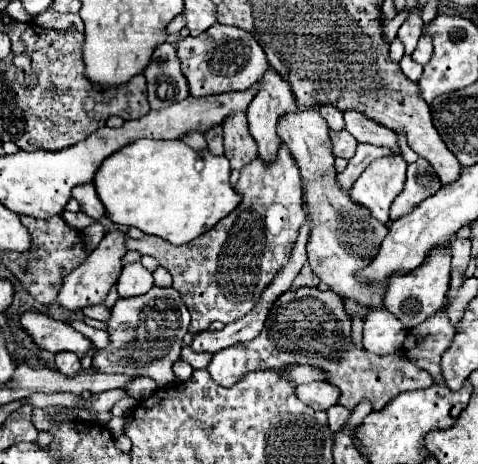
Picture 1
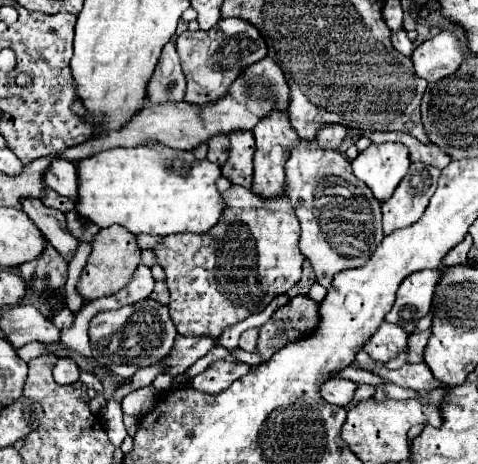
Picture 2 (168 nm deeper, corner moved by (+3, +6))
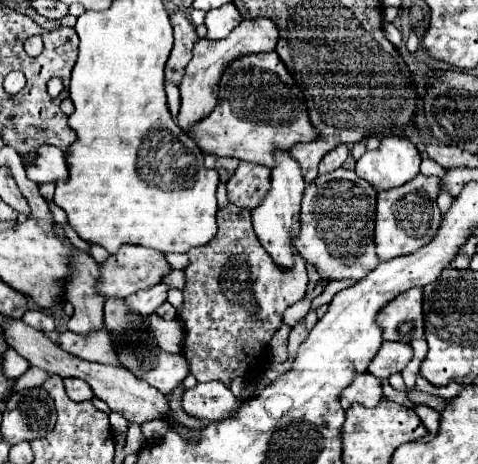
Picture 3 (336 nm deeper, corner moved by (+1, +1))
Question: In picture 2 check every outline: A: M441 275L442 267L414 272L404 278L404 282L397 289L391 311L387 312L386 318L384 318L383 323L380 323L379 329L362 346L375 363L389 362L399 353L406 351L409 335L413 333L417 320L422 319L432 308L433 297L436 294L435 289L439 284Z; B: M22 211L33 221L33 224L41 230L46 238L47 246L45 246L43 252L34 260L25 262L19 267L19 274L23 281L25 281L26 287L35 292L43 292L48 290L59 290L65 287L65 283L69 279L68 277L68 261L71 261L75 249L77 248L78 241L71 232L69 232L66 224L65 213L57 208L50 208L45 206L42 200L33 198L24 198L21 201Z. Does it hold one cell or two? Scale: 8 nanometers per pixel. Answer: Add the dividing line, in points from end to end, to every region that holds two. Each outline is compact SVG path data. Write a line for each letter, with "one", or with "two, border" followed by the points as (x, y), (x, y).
A: two, border (384, 321), (394, 322), (409, 333)
B: two, border (47, 241), (58, 251), (68, 260)

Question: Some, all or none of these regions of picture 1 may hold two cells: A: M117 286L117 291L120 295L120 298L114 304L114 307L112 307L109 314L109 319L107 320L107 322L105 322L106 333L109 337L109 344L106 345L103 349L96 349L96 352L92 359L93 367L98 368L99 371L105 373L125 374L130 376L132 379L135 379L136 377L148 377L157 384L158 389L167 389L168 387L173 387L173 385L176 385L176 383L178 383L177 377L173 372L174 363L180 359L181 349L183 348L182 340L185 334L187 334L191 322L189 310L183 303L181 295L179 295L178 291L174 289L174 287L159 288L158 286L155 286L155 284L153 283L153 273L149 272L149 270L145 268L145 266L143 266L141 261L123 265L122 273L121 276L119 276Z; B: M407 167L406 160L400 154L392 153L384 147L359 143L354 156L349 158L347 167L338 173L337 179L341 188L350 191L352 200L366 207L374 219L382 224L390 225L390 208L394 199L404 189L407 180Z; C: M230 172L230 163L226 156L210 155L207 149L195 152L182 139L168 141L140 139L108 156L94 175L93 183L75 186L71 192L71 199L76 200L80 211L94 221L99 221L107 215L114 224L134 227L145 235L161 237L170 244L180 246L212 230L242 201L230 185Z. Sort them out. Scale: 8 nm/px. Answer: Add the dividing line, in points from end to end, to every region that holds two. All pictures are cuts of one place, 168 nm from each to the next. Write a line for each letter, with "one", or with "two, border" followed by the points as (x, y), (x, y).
A: two, border (154, 284), (141, 295), (120, 298)
B: two, border (392, 153), (374, 159), (359, 174), (349, 190)
C: two, border (93, 183), (99, 199), (105, 214)

